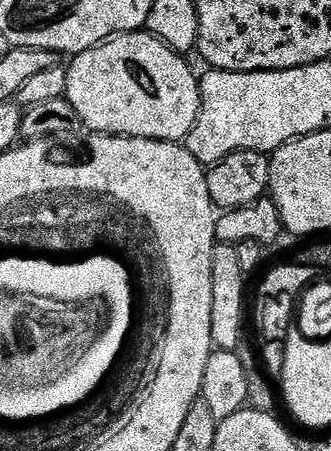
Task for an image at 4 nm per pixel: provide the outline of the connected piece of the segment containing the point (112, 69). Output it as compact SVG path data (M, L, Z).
M147 30L138 32L126 32L123 36L113 36L112 39L104 41L97 48L92 48L88 52L82 52L71 57L72 64L67 65L68 77L66 78L66 99L71 102L76 111L77 117L89 129L92 134L111 134L113 136L133 136L134 138L146 138L147 140L167 140L169 142L187 141L190 130L196 124L196 119L200 113L200 81L197 73L192 73L192 68L187 64L185 57L181 53L167 48L159 38L152 35Z

